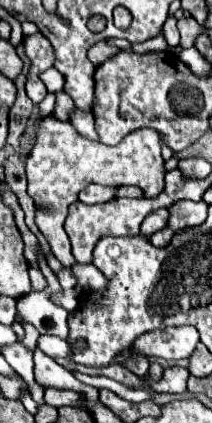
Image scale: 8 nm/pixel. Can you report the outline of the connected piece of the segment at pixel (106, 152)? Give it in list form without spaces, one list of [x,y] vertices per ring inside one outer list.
[[[53,115],[41,121],[37,131],[35,147],[25,161],[29,195],[37,205],[47,207],[47,211],[37,211],[37,227],[47,237],[53,255],[63,263],[63,267],[73,267],[77,261],[71,253],[69,237],[63,229],[67,207],[77,201],[79,191],[89,183],[99,183],[105,187],[135,185],[143,191],[143,197],[157,197],[165,189],[165,171],[161,157],[161,143],[157,131],[133,131],[119,145],[109,147],[103,143],[89,143],[89,139],[77,135],[69,121],[57,121]]]

